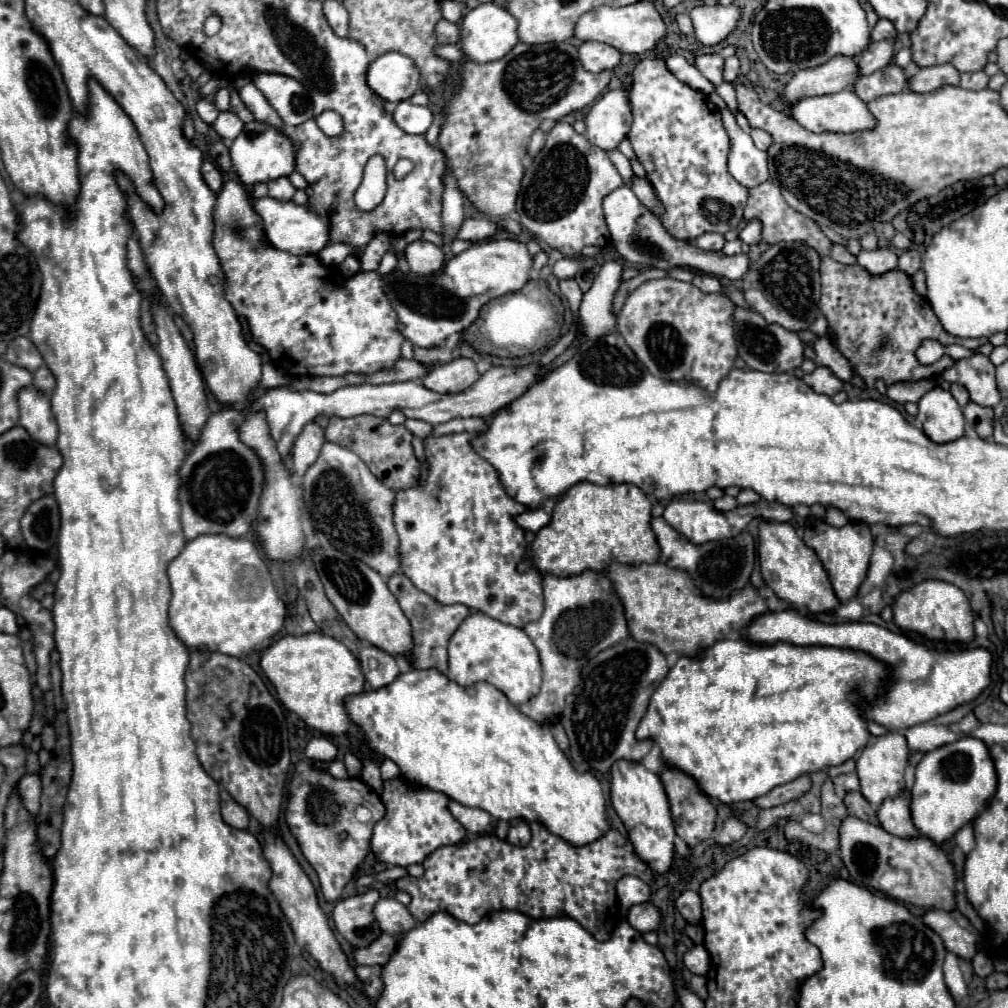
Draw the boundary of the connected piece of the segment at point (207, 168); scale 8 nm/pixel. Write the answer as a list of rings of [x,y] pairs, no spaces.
[[[206,160],[206,162],[202,164],[202,176],[204,176],[206,184],[210,186],[210,190],[214,190],[214,192],[218,192],[218,190],[222,188],[222,184],[224,184],[222,170],[220,170],[214,162],[210,162],[210,160]]]

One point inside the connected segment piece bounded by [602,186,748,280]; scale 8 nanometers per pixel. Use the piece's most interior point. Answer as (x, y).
(635, 233)

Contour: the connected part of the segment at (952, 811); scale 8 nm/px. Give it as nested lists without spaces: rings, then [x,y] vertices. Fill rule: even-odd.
[[[964,736],[938,750],[926,752],[916,766],[916,782],[912,788],[910,808],[914,826],[920,834],[940,844],[976,818],[982,806],[990,800],[990,794],[994,794],[994,786],[994,762],[990,762],[990,752],[982,740]]]

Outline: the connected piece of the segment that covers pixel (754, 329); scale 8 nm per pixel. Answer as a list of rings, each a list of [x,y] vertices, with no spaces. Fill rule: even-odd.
[[[736,306],[734,314],[734,328],[736,328],[736,348],[738,348],[738,356],[746,362],[748,368],[752,370],[762,370],[762,372],[792,372],[794,368],[798,368],[804,360],[804,342],[784,330],[778,324],[768,324],[756,310],[752,308],[742,308]]]

